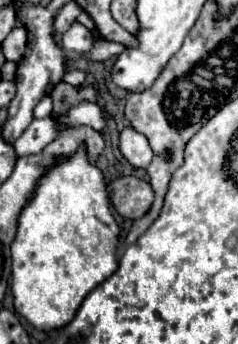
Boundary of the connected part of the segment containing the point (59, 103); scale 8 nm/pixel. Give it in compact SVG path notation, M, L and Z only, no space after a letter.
M58 83L52 89L50 97L52 97L52 103L54 103L52 117L62 117L82 101L94 103L96 97L98 97L98 91L92 85L78 85L76 87L76 85L68 85L68 83Z

